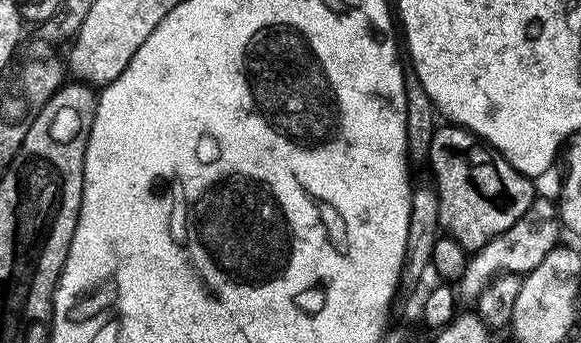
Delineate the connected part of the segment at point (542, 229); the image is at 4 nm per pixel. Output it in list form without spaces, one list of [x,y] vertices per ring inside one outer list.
[[[535,198],[531,202],[527,214],[523,214],[523,218],[519,218],[519,222],[515,222],[515,226],[503,230],[503,234],[491,238],[491,242],[487,242],[487,246],[483,246],[478,252],[470,255],[467,270],[463,270],[463,278],[456,281],[456,291],[462,297],[465,295],[469,302],[473,302],[480,296],[481,291],[493,281],[494,276],[506,272],[524,274],[535,270],[535,266],[539,266],[539,262],[543,262],[543,258],[547,258],[547,254],[551,254],[551,250],[558,247],[560,240],[557,239],[560,236],[563,236],[563,229],[559,219],[558,205],[554,201],[552,204],[549,200]]]

